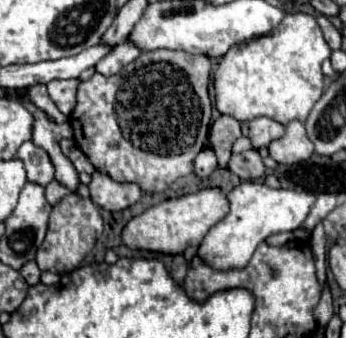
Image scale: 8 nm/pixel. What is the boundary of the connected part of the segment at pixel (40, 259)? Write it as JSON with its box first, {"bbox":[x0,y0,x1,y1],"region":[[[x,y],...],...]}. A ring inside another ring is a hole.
{"bbox":[35,193,103,275],"region":[[[77,193],[65,195],[57,205],[53,205],[47,237],[37,249],[35,259],[39,269],[59,273],[59,275],[73,271],[83,261],[85,253],[93,249],[99,231],[103,231],[103,219],[101,219],[99,207],[89,197],[79,197]]]}

